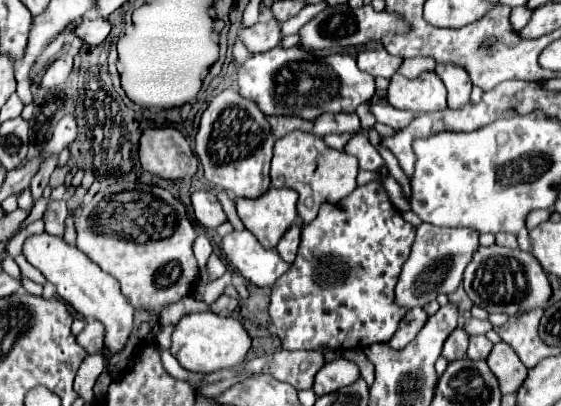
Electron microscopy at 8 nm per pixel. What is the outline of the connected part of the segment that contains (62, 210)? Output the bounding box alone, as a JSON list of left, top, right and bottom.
[44,201,68,237]

